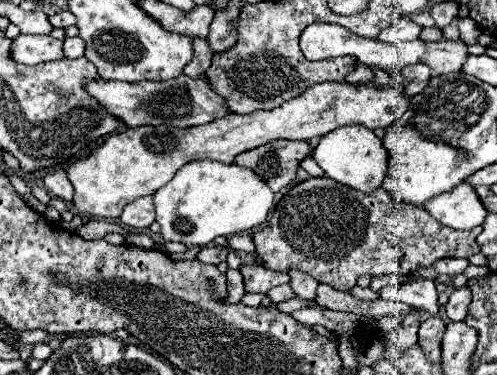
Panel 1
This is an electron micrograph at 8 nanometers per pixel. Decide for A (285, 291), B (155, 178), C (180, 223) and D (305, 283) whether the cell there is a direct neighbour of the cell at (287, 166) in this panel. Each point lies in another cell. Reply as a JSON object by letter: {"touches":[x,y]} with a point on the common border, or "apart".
{"A":"apart","B":{"touches":[267,143]},"C":{"touches":[257,175]},"D":"apart"}

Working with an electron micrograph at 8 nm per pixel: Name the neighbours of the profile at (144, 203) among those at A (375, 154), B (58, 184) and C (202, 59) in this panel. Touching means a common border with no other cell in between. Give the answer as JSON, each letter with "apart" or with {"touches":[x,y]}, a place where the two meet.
{"A":"apart","B":"apart","C":"apart"}

